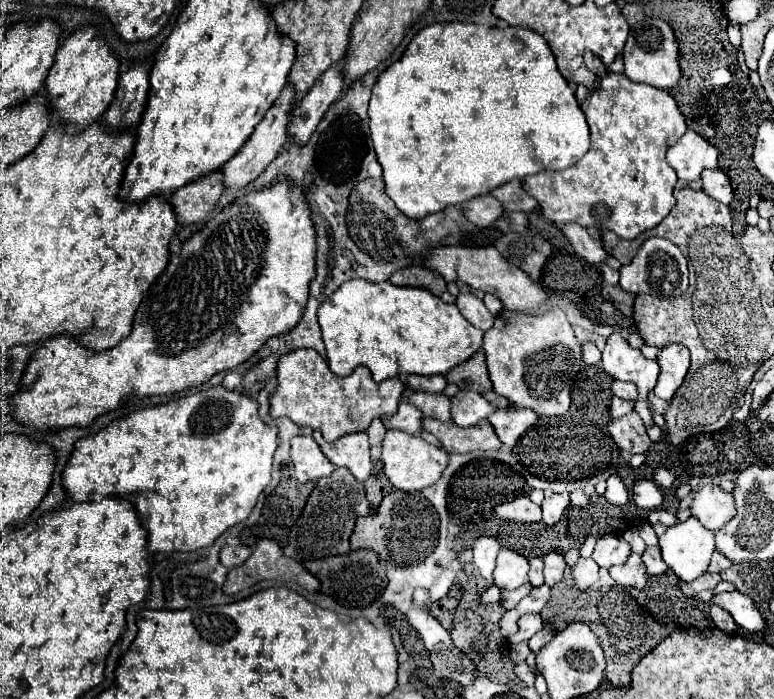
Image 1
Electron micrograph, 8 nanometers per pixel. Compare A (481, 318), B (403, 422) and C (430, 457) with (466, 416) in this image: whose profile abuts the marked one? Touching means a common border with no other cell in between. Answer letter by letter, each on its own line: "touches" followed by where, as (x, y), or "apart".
A: apart
B: apart
C: apart

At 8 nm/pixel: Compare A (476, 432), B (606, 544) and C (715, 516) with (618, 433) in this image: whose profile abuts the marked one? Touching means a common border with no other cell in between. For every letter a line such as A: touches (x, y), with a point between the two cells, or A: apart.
A: apart
B: apart
C: apart

